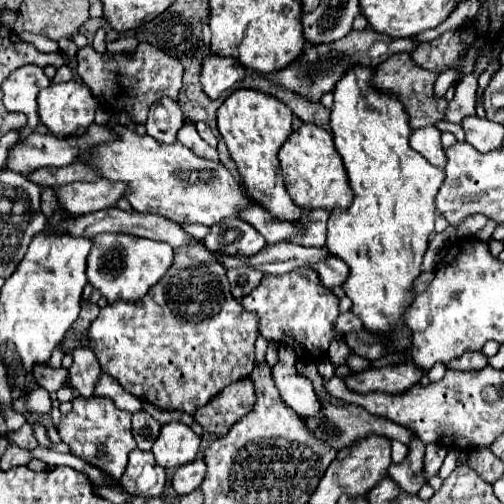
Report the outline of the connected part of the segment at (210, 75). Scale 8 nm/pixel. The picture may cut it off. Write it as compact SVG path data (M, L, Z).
M208 55L202 65L200 83L204 93L210 99L218 99L226 89L244 79L246 69L238 65L236 59L222 59L216 55Z

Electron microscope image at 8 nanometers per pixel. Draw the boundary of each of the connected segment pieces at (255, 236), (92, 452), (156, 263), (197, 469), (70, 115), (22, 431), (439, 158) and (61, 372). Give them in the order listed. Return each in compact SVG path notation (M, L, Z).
M228 217L210 227L210 233L204 237L204 245L208 251L214 251L218 255L238 257L254 255L266 245L266 241L246 221L238 217Z
M78 397L78 399L72 401L72 411L62 415L56 429L58 429L60 439L70 447L72 455L84 459L86 463L100 469L102 473L106 473L114 481L120 481L120 477L126 469L128 453L136 449L130 419L132 419L132 415L128 411L114 407L112 399Z
M104 233L92 239L92 249L88 255L88 283L100 291L108 301L140 301L148 289L168 271L172 265L174 249L168 243L158 243L126 233Z
M196 459L194 463L178 467L176 473L172 475L172 487L174 487L174 491L180 497L192 493L194 489L200 487L200 483L204 479L204 473L206 473L206 465L202 465L202 459Z
M78 81L54 83L38 93L40 119L58 137L84 133L94 121L96 107L96 97Z
M24 423L16 433L12 433L12 441L22 449L36 449L38 447L38 441L34 437L30 423Z
M422 127L410 131L410 145L432 165L444 167L444 147L440 143L440 131L436 127Z
M34 367L34 377L38 379L38 385L44 387L48 393L58 391L60 387L66 385L68 371L66 369L52 369L52 367Z

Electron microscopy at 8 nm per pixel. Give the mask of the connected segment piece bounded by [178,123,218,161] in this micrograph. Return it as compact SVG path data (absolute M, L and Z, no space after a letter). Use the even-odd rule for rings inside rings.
M184 123L184 127L178 133L178 141L184 143L194 155L198 155L202 159L218 161L218 151L214 147L210 147L208 143L204 143L204 139L198 135L194 123Z

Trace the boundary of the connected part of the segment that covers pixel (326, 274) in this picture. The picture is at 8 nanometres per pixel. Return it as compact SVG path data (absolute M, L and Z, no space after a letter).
M328 255L322 263L314 263L310 267L324 281L324 287L326 289L332 289L332 287L342 285L346 281L346 277L348 277L348 267L340 259L336 259L334 255Z

